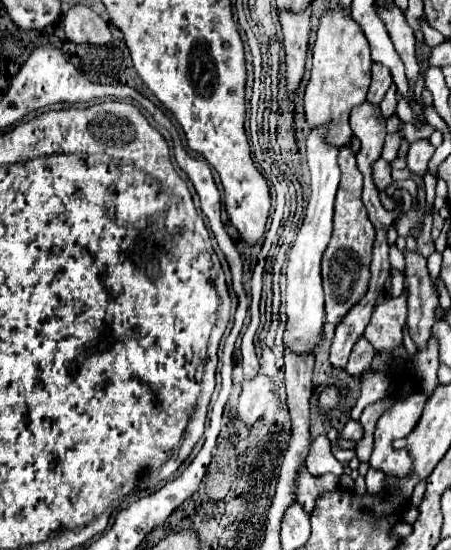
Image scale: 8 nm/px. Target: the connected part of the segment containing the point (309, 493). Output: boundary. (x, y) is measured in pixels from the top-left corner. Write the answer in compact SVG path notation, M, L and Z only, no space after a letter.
M305 467L299 471L297 477L297 503L311 513L315 509L315 501L321 493L329 493L329 489L337 489L339 485L339 477L335 475L323 475L323 477L313 477Z

